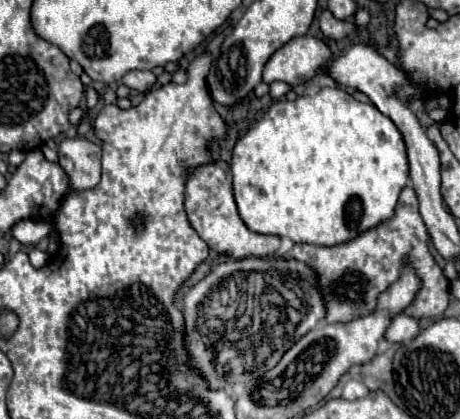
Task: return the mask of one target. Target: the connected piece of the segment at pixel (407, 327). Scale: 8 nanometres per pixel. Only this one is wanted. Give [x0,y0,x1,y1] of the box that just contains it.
[384,314,418,344]

